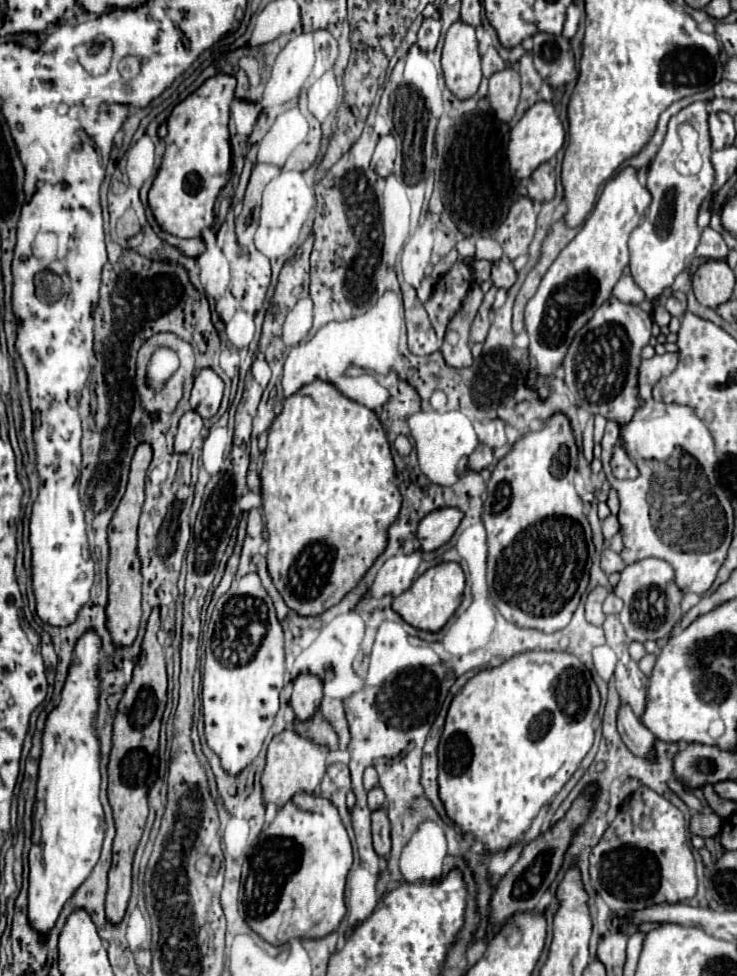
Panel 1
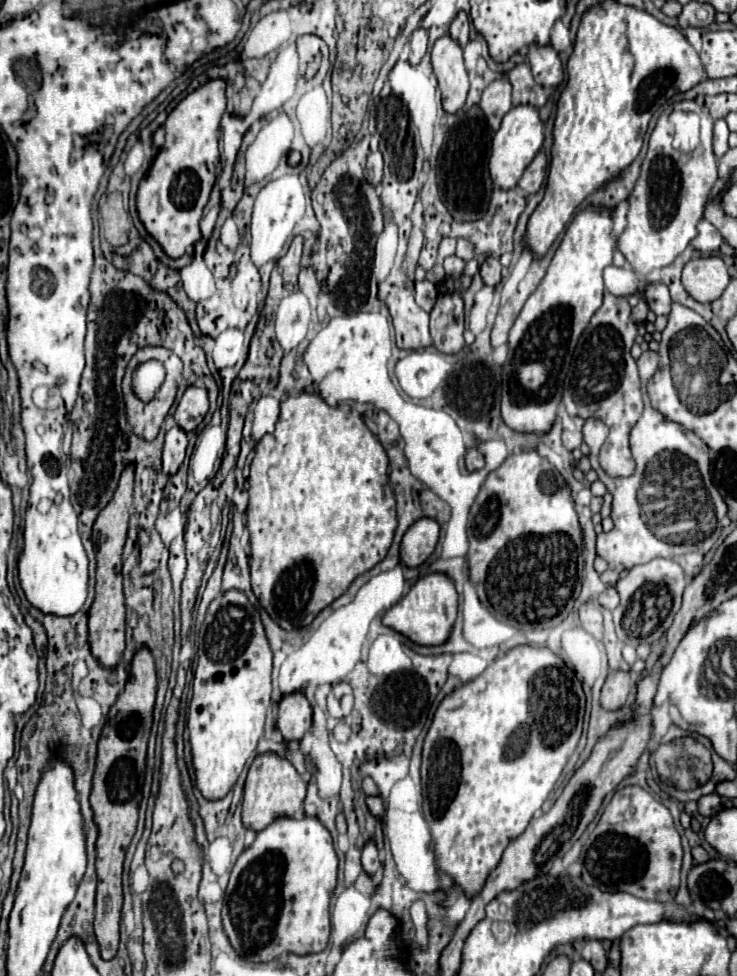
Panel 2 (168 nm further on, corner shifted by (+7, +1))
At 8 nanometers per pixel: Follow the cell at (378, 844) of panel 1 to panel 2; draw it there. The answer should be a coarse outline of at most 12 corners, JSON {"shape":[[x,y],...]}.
{"shape":[[374,840],[362,850],[362,868],[368,876],[382,868]]}

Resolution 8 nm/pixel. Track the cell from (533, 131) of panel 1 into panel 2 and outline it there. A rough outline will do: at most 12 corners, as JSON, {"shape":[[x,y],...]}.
{"shape":[[514,106],[492,138],[492,182],[514,188],[544,144],[538,110]]}

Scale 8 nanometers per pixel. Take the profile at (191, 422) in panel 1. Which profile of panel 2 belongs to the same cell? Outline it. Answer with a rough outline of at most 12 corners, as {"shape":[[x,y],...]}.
{"shape":[[166,432],[162,470],[172,476],[184,462],[188,436]]}

